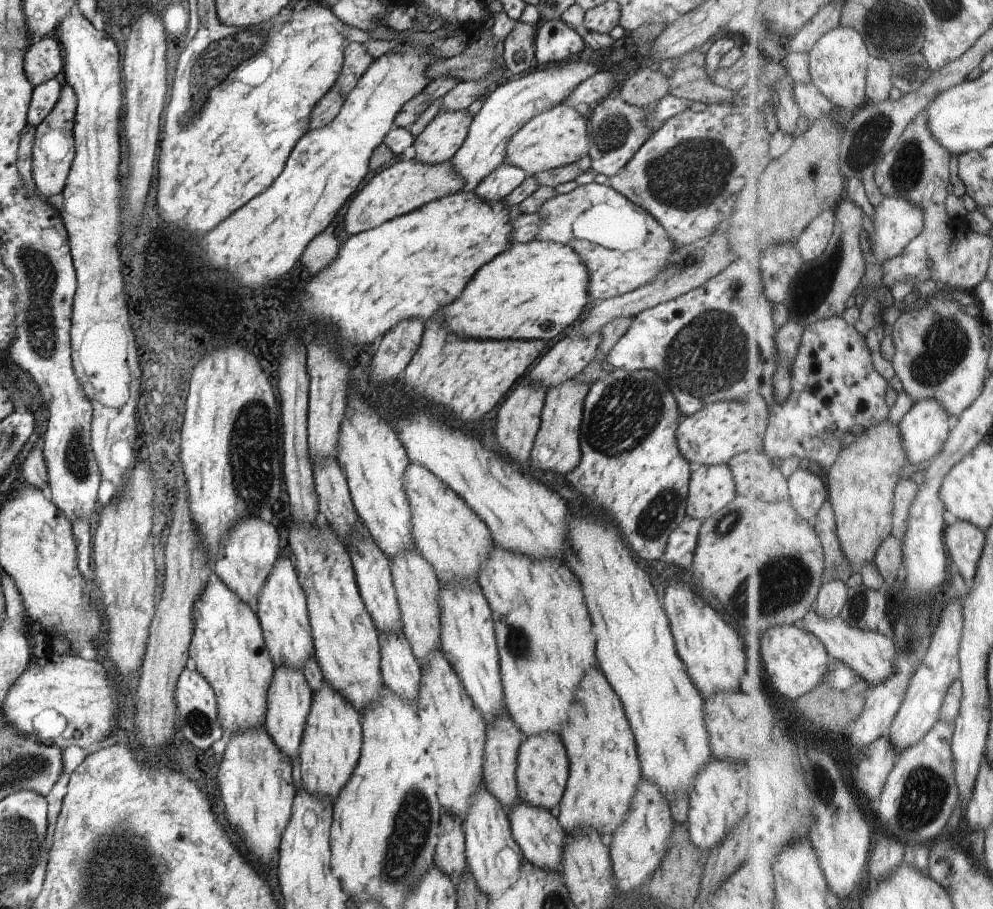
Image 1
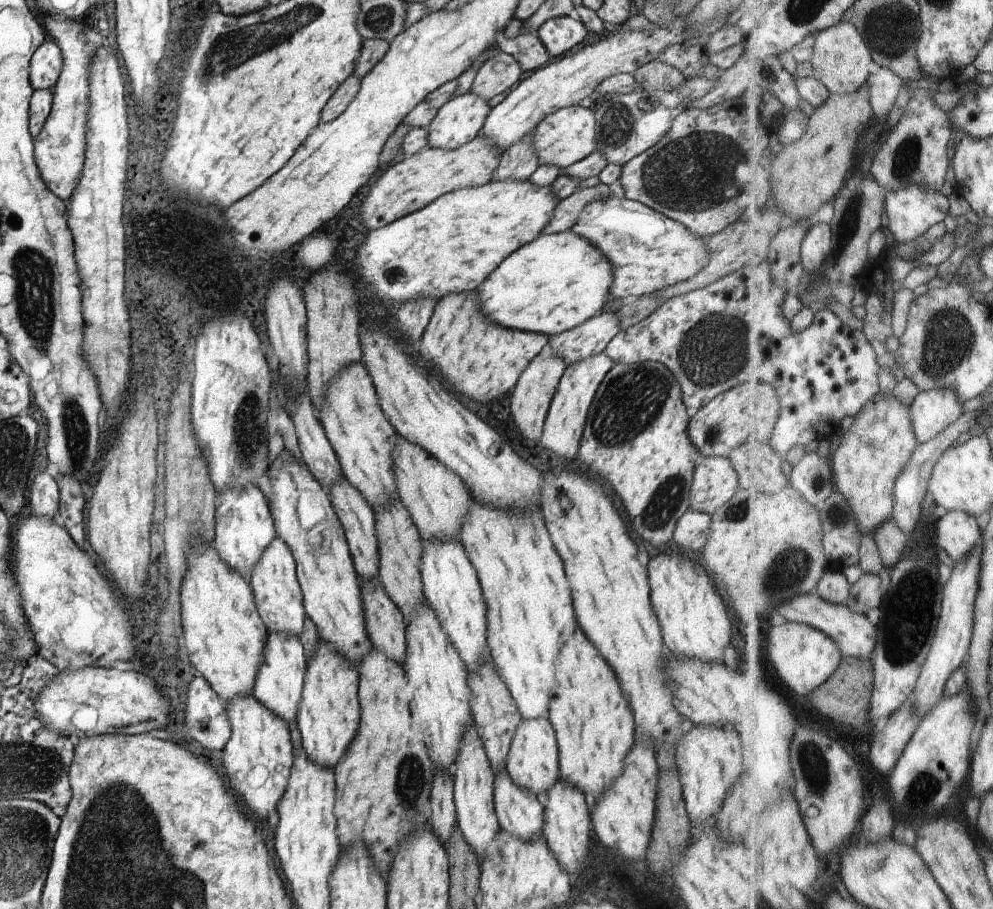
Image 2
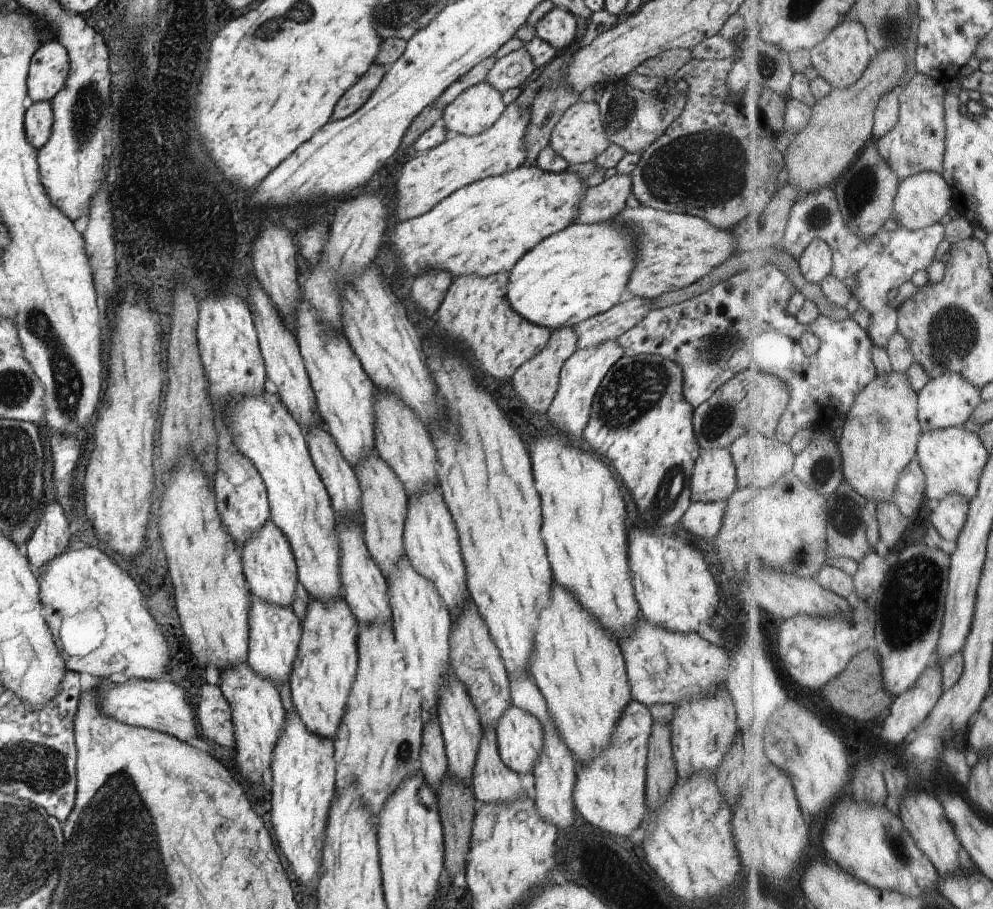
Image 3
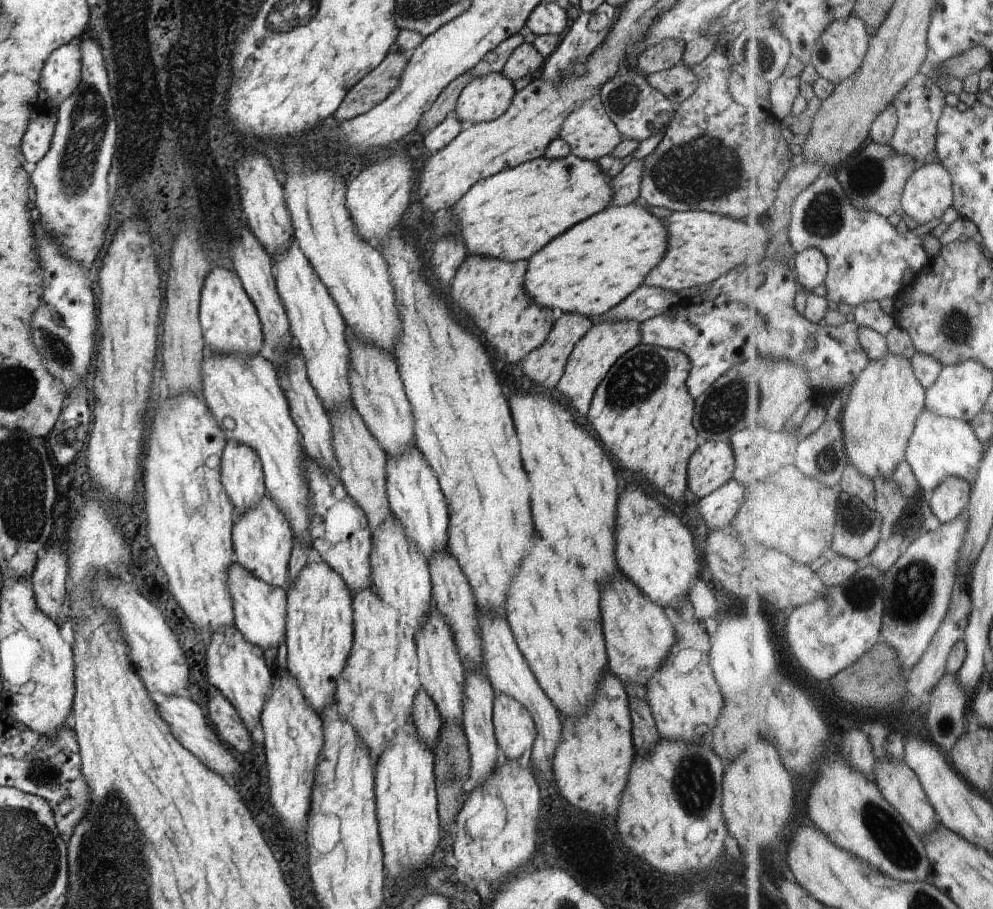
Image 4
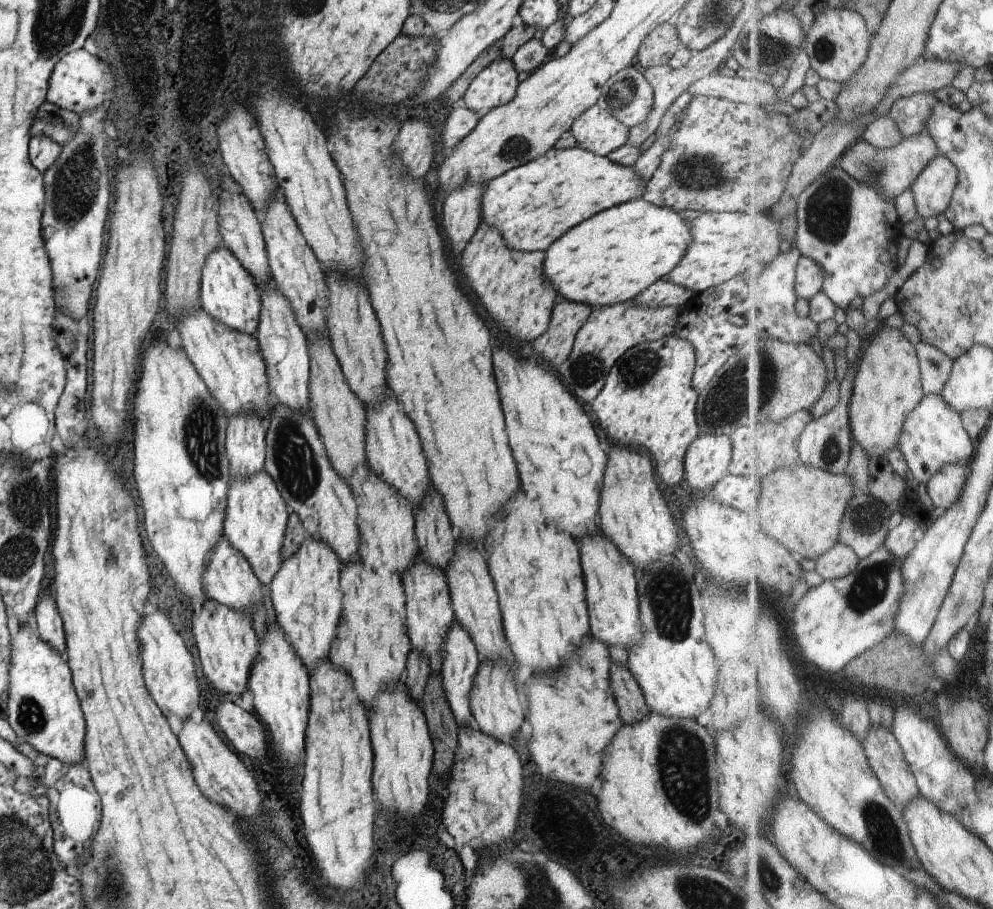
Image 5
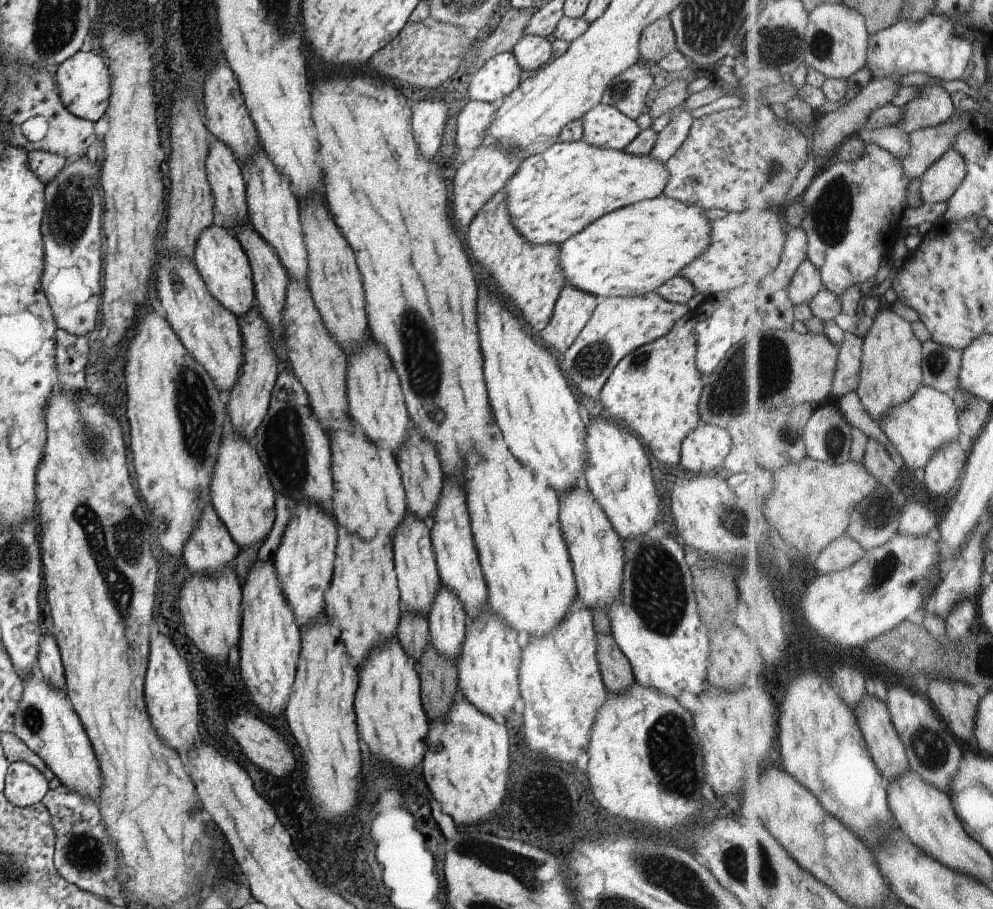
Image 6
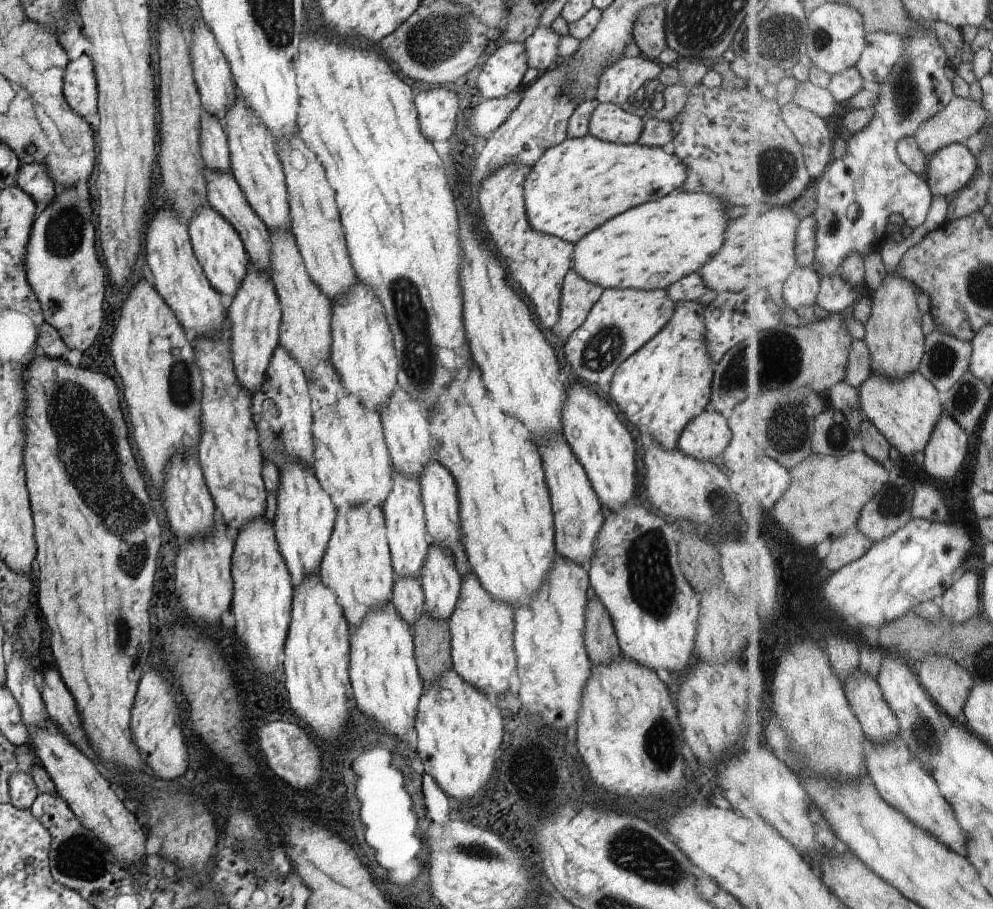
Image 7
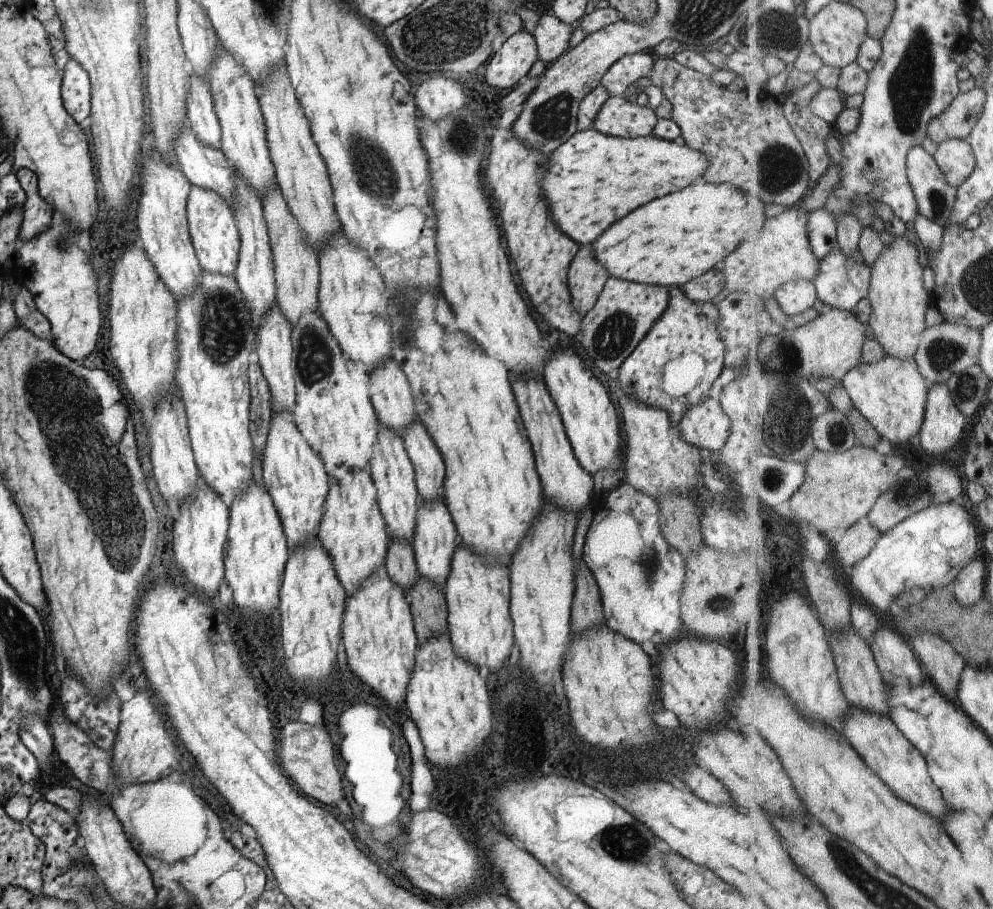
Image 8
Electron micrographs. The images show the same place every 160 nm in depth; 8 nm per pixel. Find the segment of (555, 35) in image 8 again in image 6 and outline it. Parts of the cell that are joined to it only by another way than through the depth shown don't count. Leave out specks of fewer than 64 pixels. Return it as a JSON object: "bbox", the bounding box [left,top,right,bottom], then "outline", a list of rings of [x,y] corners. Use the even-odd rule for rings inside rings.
{"bbox":[513,36,553,74],"outline":[[[523,36],[513,48],[520,68],[534,74],[553,59],[552,45],[546,37]]]}

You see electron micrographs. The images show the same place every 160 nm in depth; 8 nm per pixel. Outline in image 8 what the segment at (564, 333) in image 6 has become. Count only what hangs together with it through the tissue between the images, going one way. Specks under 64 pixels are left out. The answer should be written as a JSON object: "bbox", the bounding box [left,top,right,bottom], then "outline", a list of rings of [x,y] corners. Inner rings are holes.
{"bbox":[567,245,608,317],"outline":[[[582,245],[567,271],[567,286],[576,314],[585,317],[594,308],[608,281],[608,273],[592,252],[592,245]]]}

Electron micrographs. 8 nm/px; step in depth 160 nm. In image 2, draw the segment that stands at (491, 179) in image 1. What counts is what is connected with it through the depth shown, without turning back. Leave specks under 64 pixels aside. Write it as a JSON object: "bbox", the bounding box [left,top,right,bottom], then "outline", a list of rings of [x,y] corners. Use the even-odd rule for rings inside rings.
{"bbox":[492,130,540,181],"outline":[[[534,130],[528,131],[503,152],[492,181],[505,181],[506,179],[523,181],[534,174],[540,164],[533,145],[533,132]]]}

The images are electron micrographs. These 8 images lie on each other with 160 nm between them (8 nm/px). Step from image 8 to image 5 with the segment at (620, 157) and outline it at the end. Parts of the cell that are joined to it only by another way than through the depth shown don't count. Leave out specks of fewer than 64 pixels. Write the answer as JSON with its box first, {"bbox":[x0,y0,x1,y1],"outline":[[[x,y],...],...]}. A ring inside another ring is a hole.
{"bbox":[481,146,647,251],"outline":[[[578,146],[571,149],[552,147],[542,156],[506,171],[488,182],[483,194],[481,224],[498,229],[508,248],[517,251],[545,251],[566,231],[592,218],[595,214],[613,206],[642,199],[647,191],[647,182],[641,179],[634,167],[612,162],[608,155],[602,156]]]}

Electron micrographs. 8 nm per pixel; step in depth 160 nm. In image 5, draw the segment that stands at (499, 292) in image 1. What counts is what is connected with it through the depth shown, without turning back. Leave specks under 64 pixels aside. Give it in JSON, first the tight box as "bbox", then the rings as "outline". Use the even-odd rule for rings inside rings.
{"bbox":[543,198,692,307],"outline":[[[643,198],[634,199],[595,214],[555,240],[545,250],[543,276],[560,297],[568,301],[591,307],[615,305],[636,299],[649,286],[666,276],[682,260],[692,241],[691,222],[678,211]]]}

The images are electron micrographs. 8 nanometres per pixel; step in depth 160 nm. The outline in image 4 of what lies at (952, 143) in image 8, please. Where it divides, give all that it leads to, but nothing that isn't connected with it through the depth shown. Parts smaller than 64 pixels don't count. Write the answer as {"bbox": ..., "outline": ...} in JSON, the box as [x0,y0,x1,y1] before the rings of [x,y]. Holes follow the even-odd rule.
{"bbox":[903,161,956,224],"outline":[[[928,161],[913,174],[903,198],[903,211],[920,224],[938,220],[956,202],[952,171],[942,161]]]}

